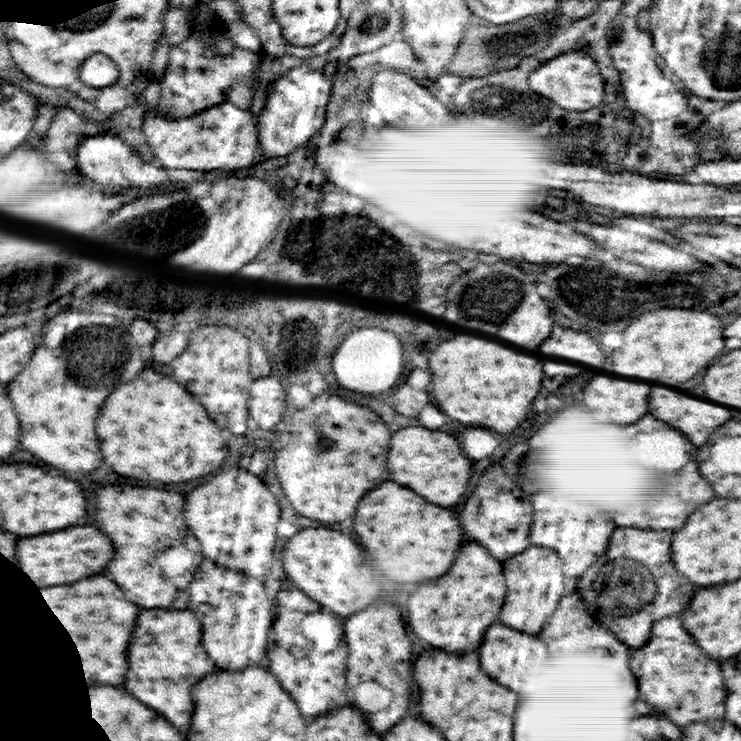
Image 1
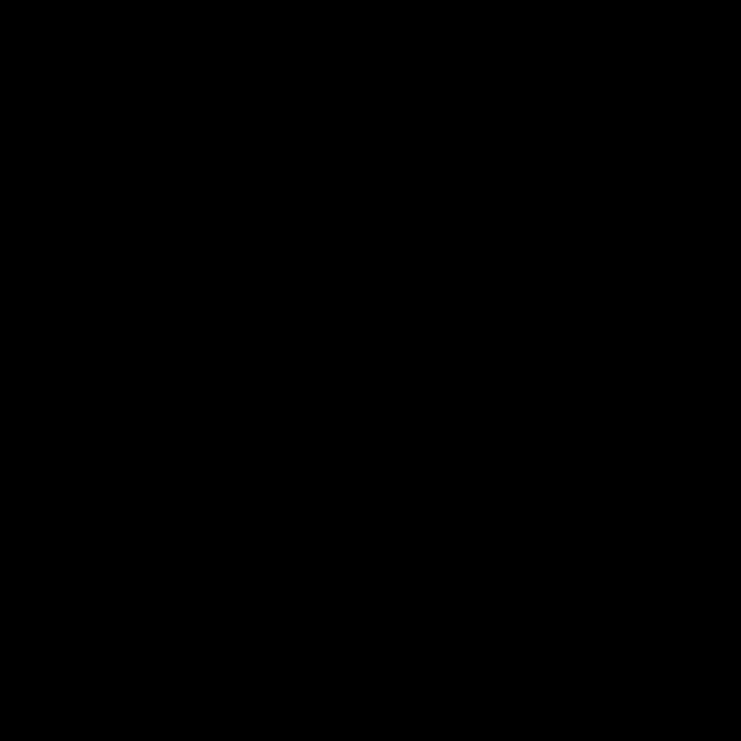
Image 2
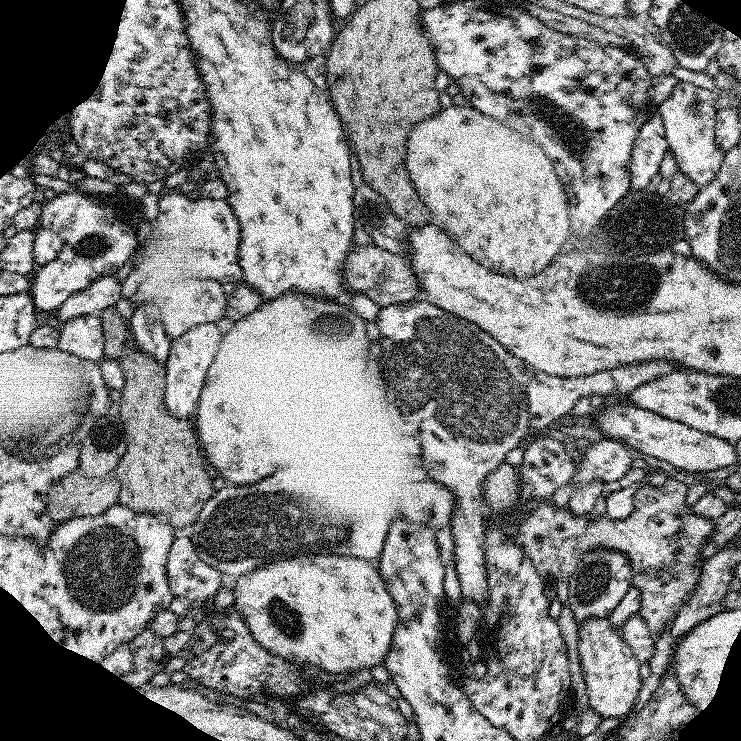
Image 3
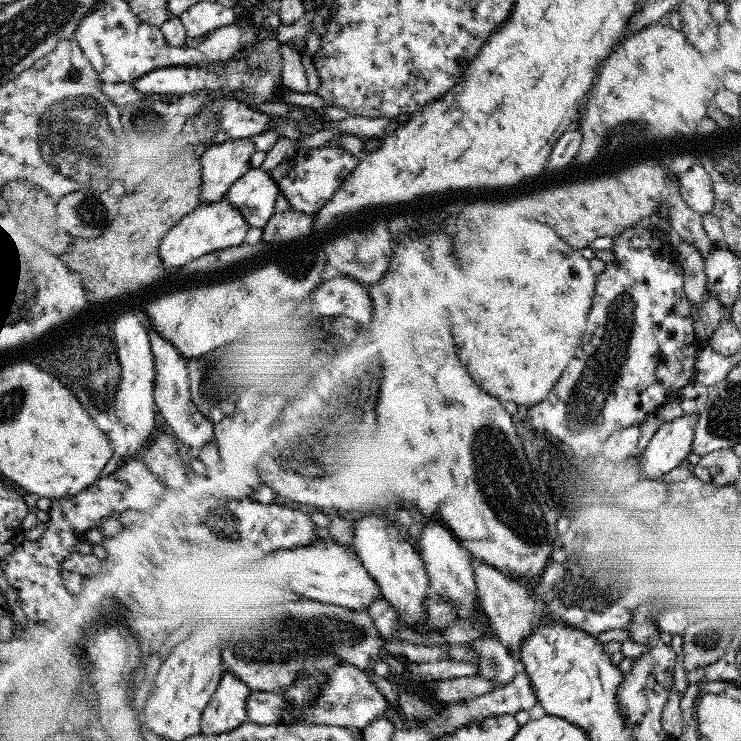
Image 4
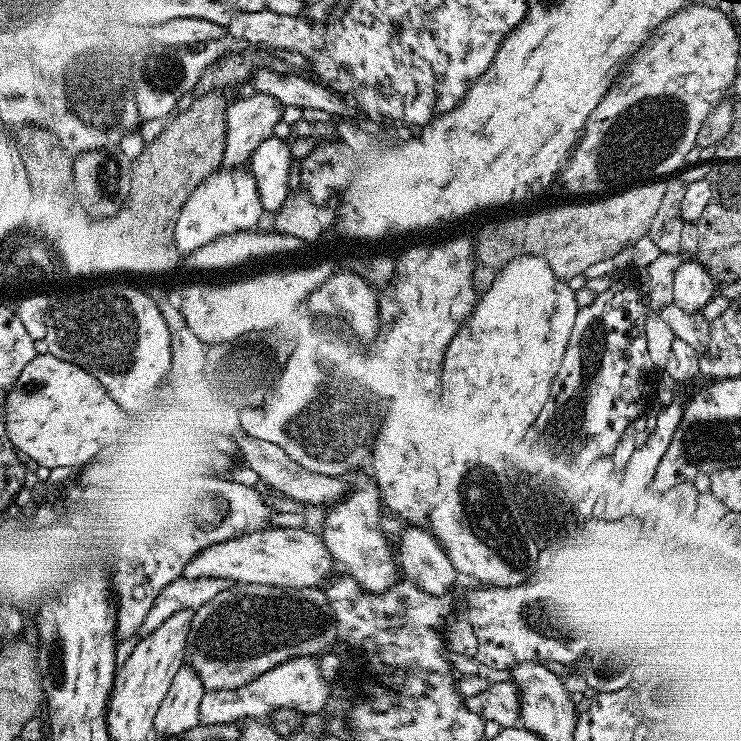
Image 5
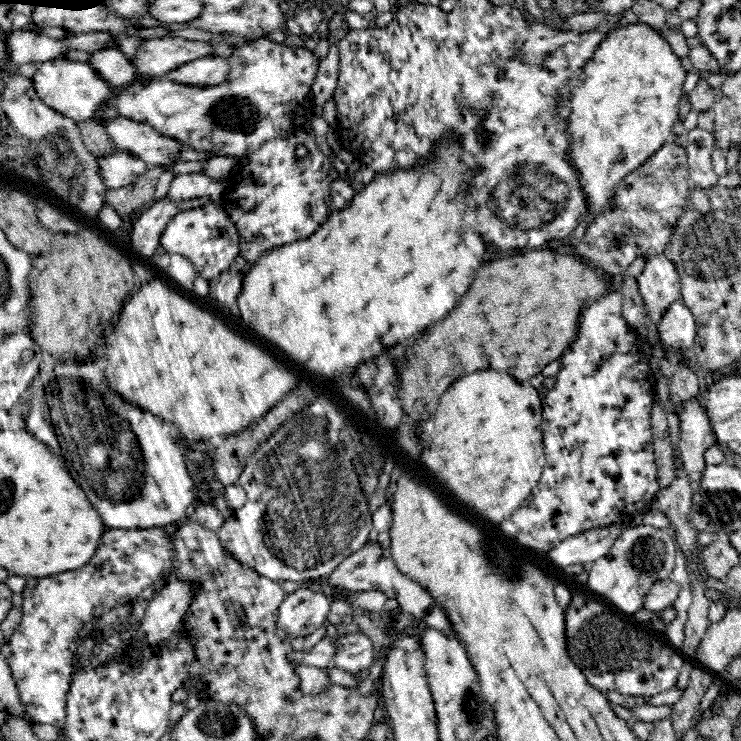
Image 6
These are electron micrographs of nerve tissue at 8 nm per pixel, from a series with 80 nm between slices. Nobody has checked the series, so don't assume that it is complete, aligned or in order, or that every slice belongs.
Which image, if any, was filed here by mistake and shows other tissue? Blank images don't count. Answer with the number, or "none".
1

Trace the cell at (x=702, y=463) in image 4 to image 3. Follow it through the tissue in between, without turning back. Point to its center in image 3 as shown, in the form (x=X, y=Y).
(x=734, y=57)

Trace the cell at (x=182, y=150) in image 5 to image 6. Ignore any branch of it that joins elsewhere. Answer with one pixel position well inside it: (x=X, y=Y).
(x=74, y=297)

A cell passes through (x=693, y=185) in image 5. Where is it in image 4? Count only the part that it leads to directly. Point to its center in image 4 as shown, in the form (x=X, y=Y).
(x=696, y=187)

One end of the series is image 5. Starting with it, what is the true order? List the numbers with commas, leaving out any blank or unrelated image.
5, 4, 3, 6

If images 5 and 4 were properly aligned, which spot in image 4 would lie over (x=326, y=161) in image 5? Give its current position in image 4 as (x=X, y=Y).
(x=314, y=172)

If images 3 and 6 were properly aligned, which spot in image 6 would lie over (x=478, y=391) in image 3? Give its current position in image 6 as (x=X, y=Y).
(x=326, y=511)

